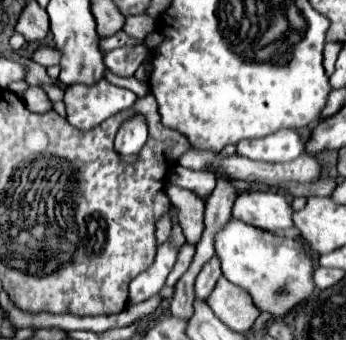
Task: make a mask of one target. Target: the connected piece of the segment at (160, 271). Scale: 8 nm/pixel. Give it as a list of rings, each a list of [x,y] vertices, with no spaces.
[[[174,208],[172,210],[172,232],[170,232],[168,240],[158,246],[154,264],[130,282],[130,304],[144,302],[144,300],[152,298],[154,294],[158,294],[158,290],[164,286],[164,280],[174,266],[174,260],[180,252],[182,242],[186,242],[186,238],[182,234],[182,228],[178,222],[178,208]]]

